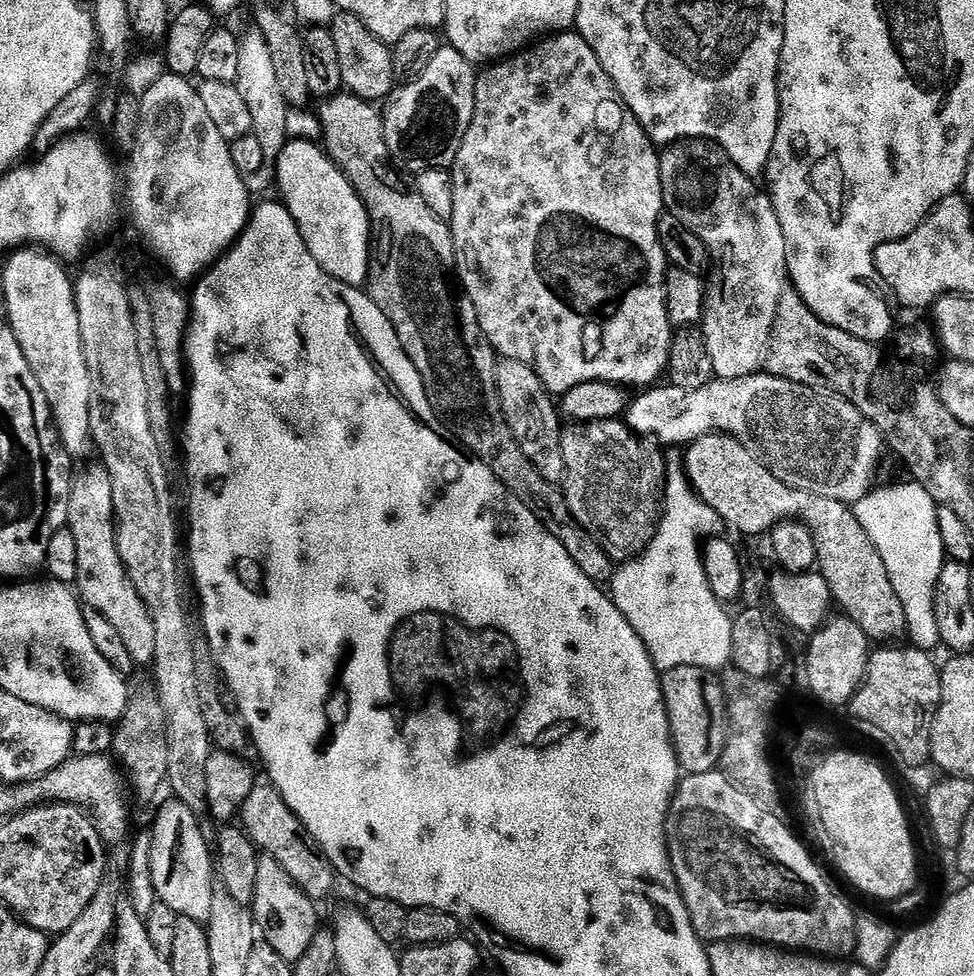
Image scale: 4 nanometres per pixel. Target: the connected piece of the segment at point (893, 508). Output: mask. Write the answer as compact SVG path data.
M907 483L877 487L854 505L854 511L858 522L862 522L862 530L870 534L870 542L874 542L878 554L882 554L882 562L886 562L886 574L890 574L890 582L894 582L902 610L906 610L906 636L912 639L909 640L911 647L931 653L932 648L941 647L938 618L934 618L934 594L946 557L942 534L938 534L936 500L930 498L921 484Z

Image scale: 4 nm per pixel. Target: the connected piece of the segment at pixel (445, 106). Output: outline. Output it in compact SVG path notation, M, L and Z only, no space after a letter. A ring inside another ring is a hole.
M444 44L434 56L432 62L417 79L399 85L389 96L382 110L384 118L383 133L389 155L395 158L406 168L417 174L428 169L449 169L458 150L461 149L466 130L474 114L474 98L476 97L477 71L469 61L462 57L451 45Z

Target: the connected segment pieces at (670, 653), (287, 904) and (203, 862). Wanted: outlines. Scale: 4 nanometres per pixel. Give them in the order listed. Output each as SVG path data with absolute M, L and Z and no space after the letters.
M669 463L664 485L664 514L660 517L656 537L650 542L650 546L646 546L641 556L636 556L623 566L617 567L610 581L613 602L618 606L618 610L622 610L630 626L634 626L661 673L674 670L678 666L709 670L724 670L729 667L732 659L733 617L730 614L728 616L729 609L720 603L714 590L710 590L702 551L702 541L715 537L719 528L722 528L720 515L700 500L700 495L688 480L685 465Z
M260 856L256 892L252 896L250 911L263 943L272 947L284 960L300 960L310 942L314 942L314 934L318 930L316 908L314 901L296 885L290 874L286 874L286 870L282 870L282 866L278 866L278 862L274 862L274 858Z
M168 798L168 801L161 806L160 813L156 816L156 825L153 826L152 833L150 833L152 877L154 878L156 899L159 903L170 906L170 910L174 910L180 916L204 922L207 921L210 914L210 898L214 883L214 852L210 847L210 842L208 846L208 840L204 837L204 832L196 820L199 820L197 813L192 812L190 806L186 806L181 800Z

